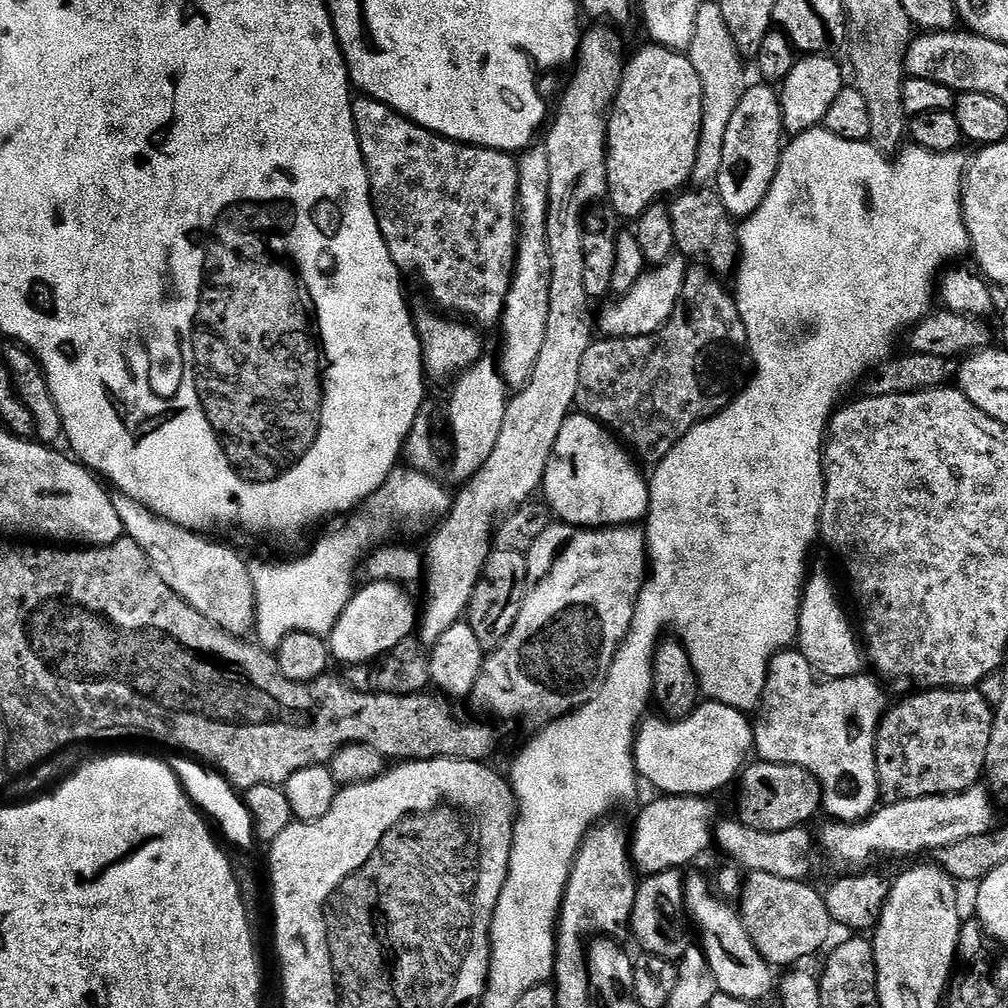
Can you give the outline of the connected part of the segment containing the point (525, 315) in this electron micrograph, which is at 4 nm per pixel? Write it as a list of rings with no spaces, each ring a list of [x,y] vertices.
[[[532,146],[519,153],[516,166],[518,174],[518,194],[516,202],[518,205],[518,235],[516,238],[516,249],[514,259],[514,271],[512,273],[512,284],[508,287],[508,293],[504,300],[504,313],[500,315],[498,331],[504,335],[504,345],[500,348],[498,367],[507,387],[519,390],[528,383],[532,376],[534,366],[538,362],[538,354],[546,342],[546,322],[550,314],[550,290],[548,282],[550,279],[549,269],[546,267],[548,254],[548,187],[550,186],[550,162],[543,147]]]

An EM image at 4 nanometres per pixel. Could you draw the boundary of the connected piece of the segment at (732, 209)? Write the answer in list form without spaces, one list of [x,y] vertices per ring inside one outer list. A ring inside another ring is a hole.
[[[757,83],[739,97],[730,118],[723,143],[722,166],[714,191],[732,218],[749,216],[764,201],[782,151],[780,136],[784,132],[784,119],[780,113],[777,89],[771,83]]]

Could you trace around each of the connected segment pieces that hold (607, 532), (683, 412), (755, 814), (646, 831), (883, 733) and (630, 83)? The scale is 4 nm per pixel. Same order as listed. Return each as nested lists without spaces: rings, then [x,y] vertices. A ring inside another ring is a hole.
[[[552,522],[545,527],[539,536],[531,541],[532,544],[526,548],[528,558],[528,582],[529,585],[524,593],[524,601],[518,610],[518,618],[506,634],[506,638],[497,648],[487,653],[484,669],[478,674],[478,682],[474,693],[474,700],[477,700],[488,712],[501,716],[504,720],[540,720],[539,722],[551,722],[567,716],[581,708],[588,700],[592,699],[598,685],[608,674],[608,668],[612,659],[616,657],[616,651],[626,638],[630,630],[630,622],[634,618],[636,599],[640,597],[640,590],[646,579],[646,536],[636,526],[615,526],[615,527],[594,527],[591,530],[586,528],[574,528],[563,522]]]
[[[673,314],[672,317],[660,327],[660,331],[655,333],[654,341],[656,340],[656,344],[648,344],[652,342],[604,342],[608,344],[593,342],[586,350],[586,354],[582,354],[582,362],[578,370],[578,388],[576,390],[575,407],[579,409],[583,415],[591,416],[594,420],[599,420],[605,428],[618,434],[619,439],[623,441],[625,445],[633,444],[637,452],[635,452],[635,455],[639,457],[641,461],[643,461],[642,459],[652,460],[651,462],[660,461],[692,427],[709,416],[715,416],[721,408],[725,408],[730,399],[729,393],[737,387],[736,367],[740,364],[740,352],[742,356],[742,353],[747,349],[748,335],[740,319],[731,319],[732,320],[723,320],[720,316],[680,316],[680,314]]]
[[[765,760],[755,763],[749,763],[738,776],[740,797],[736,804],[740,807],[740,823],[756,832],[781,832],[801,827],[808,822],[804,820],[821,811],[820,786],[807,770],[797,764],[771,764]]]
[[[665,796],[652,800],[640,812],[636,825],[630,828],[630,859],[637,873],[645,877],[672,872],[696,860],[714,840],[716,808],[711,799],[702,796]]]
[[[934,688],[931,690],[920,690],[917,696],[904,700],[887,709],[880,720],[880,728],[876,731],[876,773],[880,779],[880,795],[885,801],[895,802],[897,800],[913,800],[914,798],[926,798],[927,796],[950,796],[953,792],[965,792],[967,788],[975,788],[981,783],[986,769],[986,750],[990,746],[990,730],[992,729],[992,714],[994,708],[980,690],[945,690]]]
[[[651,42],[645,43],[645,48],[641,52],[636,52],[627,57],[626,63],[623,65],[619,74],[619,84],[614,99],[614,107],[611,109],[610,115],[607,117],[608,138],[606,143],[606,171],[608,174],[608,194],[607,203],[612,203],[612,208],[620,216],[632,216],[631,218],[639,218],[646,209],[652,204],[657,203],[667,192],[675,193],[682,184],[688,180],[688,175],[693,175],[693,168],[696,164],[696,151],[699,148],[699,132],[700,123],[702,121],[702,94],[703,86],[699,78],[699,74],[695,72],[694,66],[691,64],[687,55],[681,54],[679,51],[663,48],[660,44]]]

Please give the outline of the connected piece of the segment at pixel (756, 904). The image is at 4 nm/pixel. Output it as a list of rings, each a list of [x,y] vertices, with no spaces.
[[[753,872],[743,881],[739,900],[738,916],[742,927],[752,937],[764,961],[777,969],[780,967],[780,970],[799,965],[807,956],[814,955],[834,931],[832,916],[828,913],[823,895],[815,892],[808,882]]]

